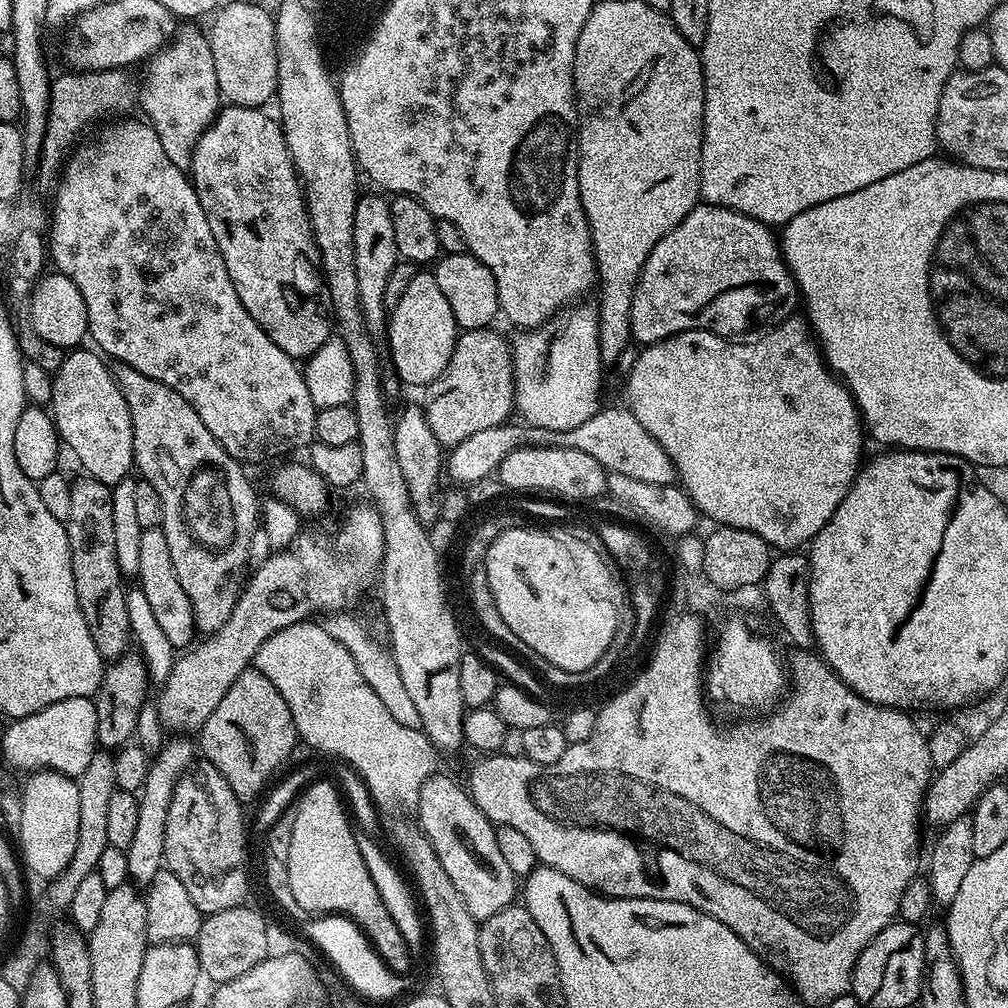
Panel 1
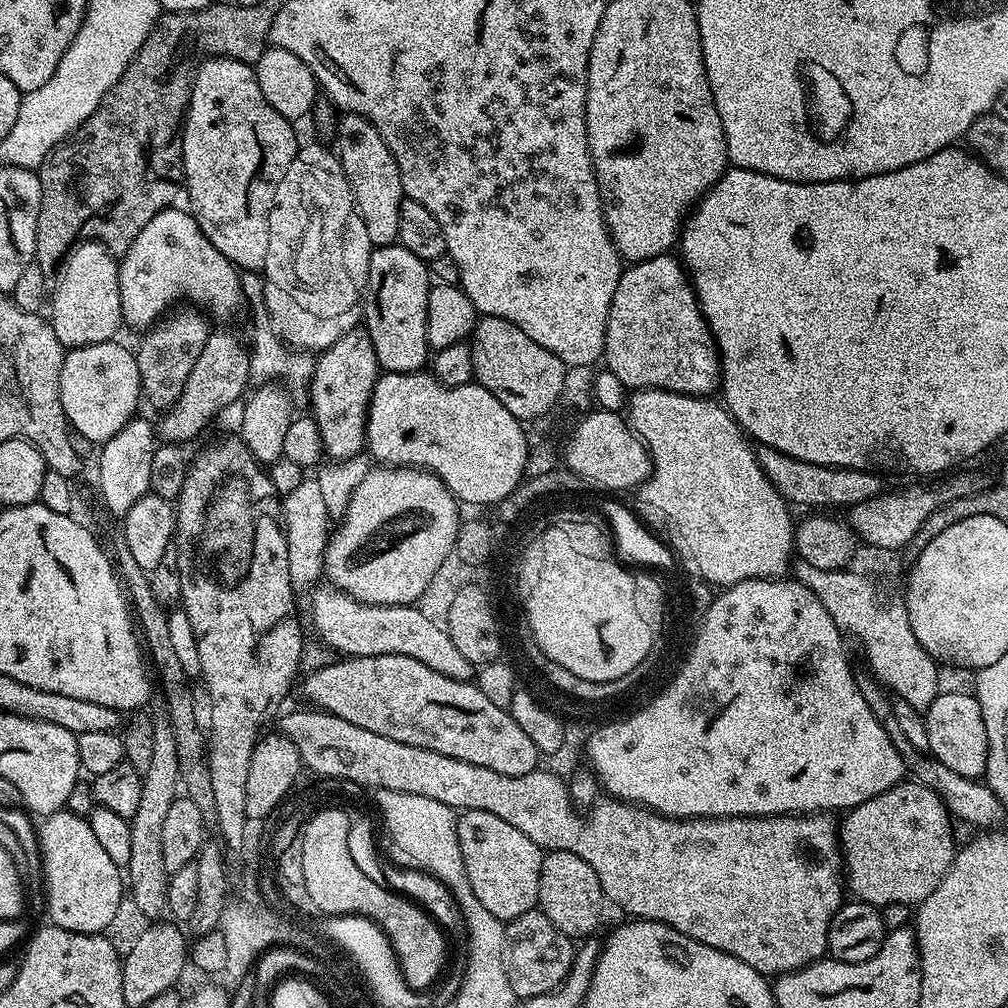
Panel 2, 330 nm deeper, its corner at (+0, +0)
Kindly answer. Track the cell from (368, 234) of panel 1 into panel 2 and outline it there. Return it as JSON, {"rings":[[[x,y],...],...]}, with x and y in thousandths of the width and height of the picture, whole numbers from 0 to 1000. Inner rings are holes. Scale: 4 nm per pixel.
{"rings":[[[341,113],[338,116],[332,143],[337,157],[337,170],[349,182],[353,206],[363,223],[363,232],[371,244],[392,242],[395,239],[395,212],[403,195],[391,153],[387,153],[387,145],[383,145],[379,133],[375,133],[373,126],[362,115]]]}

